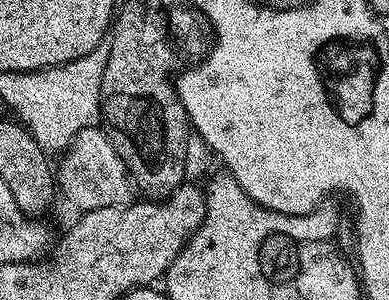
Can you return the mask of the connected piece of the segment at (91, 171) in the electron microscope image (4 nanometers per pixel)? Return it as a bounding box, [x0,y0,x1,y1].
[56,125,132,213]

